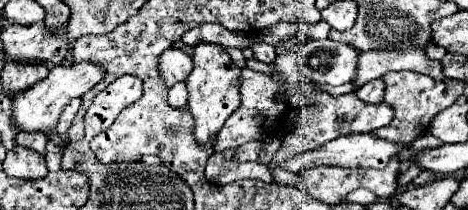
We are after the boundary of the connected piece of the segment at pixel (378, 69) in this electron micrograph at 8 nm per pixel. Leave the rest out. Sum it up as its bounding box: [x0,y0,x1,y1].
[353,49,443,89]

